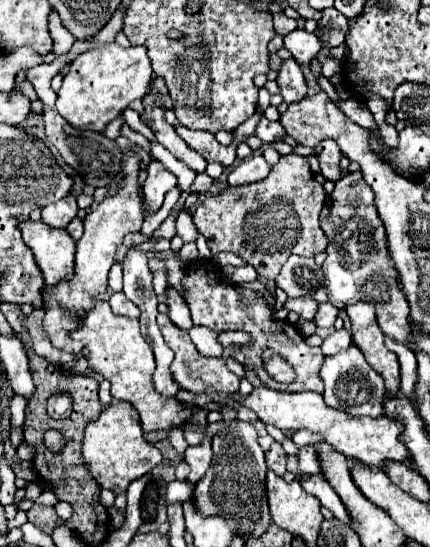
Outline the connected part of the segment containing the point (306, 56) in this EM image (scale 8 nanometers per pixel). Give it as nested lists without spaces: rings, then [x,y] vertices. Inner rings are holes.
[[[295,29],[283,37],[285,49],[293,55],[299,65],[307,65],[323,47],[315,33],[307,33],[305,29]]]

